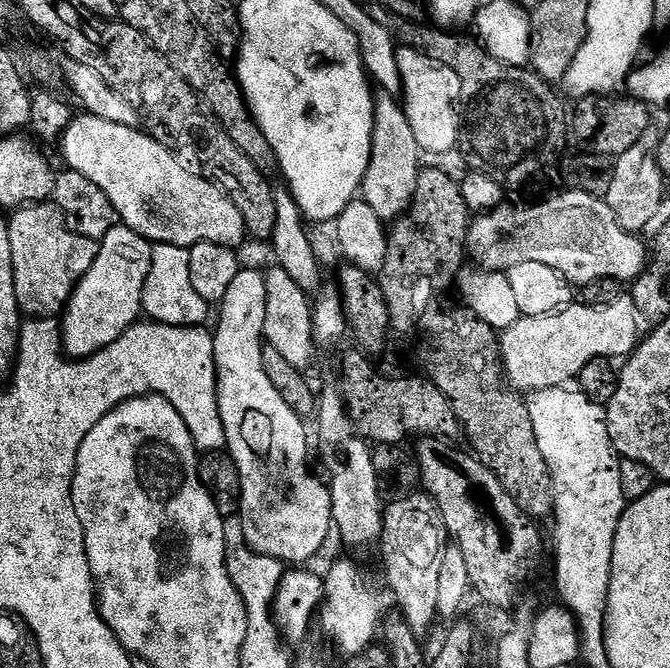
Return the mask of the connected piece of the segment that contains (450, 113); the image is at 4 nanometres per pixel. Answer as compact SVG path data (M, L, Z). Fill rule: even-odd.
M397 47L396 57L402 78L402 107L406 118L410 118L420 151L444 156L459 145L462 135L462 82L450 66L442 66L442 62L434 62L434 58L426 58L413 48Z

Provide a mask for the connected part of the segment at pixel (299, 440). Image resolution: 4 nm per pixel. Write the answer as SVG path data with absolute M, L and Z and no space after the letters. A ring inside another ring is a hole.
M245 267L236 275L234 282L230 282L230 290L226 290L226 298L219 301L220 321L214 327L214 358L216 359L216 397L218 398L218 406L222 414L222 426L226 430L226 442L228 443L226 452L232 457L232 461L238 466L238 474L242 478L242 494L240 495L240 508L242 516L244 512L243 523L246 525L246 533L248 542L256 549L257 552L266 554L270 558L279 560L285 566L304 566L307 560L312 560L324 548L324 543L331 537L334 532L332 522L332 503L330 502L330 494L328 493L328 485L323 479L320 480L312 473L312 468L308 465L308 432L304 429L305 421L294 410L290 410L290 406L286 406L282 394L278 394L278 390L274 390L274 382L270 382L262 362L262 354L266 347L264 339L264 323L266 322L266 282L264 281L265 273L255 272L254 269Z

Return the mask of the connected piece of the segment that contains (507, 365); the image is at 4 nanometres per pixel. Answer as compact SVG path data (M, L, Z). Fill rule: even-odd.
M628 298L593 308L573 302L551 316L521 316L517 324L503 329L498 336L507 383L521 394L567 385L579 377L586 362L624 358L635 352L642 336L639 323L637 310Z

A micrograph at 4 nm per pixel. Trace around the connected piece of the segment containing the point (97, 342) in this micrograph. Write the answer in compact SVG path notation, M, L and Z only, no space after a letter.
M123 226L110 230L99 243L100 253L73 290L62 313L64 354L73 360L98 354L142 316L143 287L150 274L153 245L146 237Z

